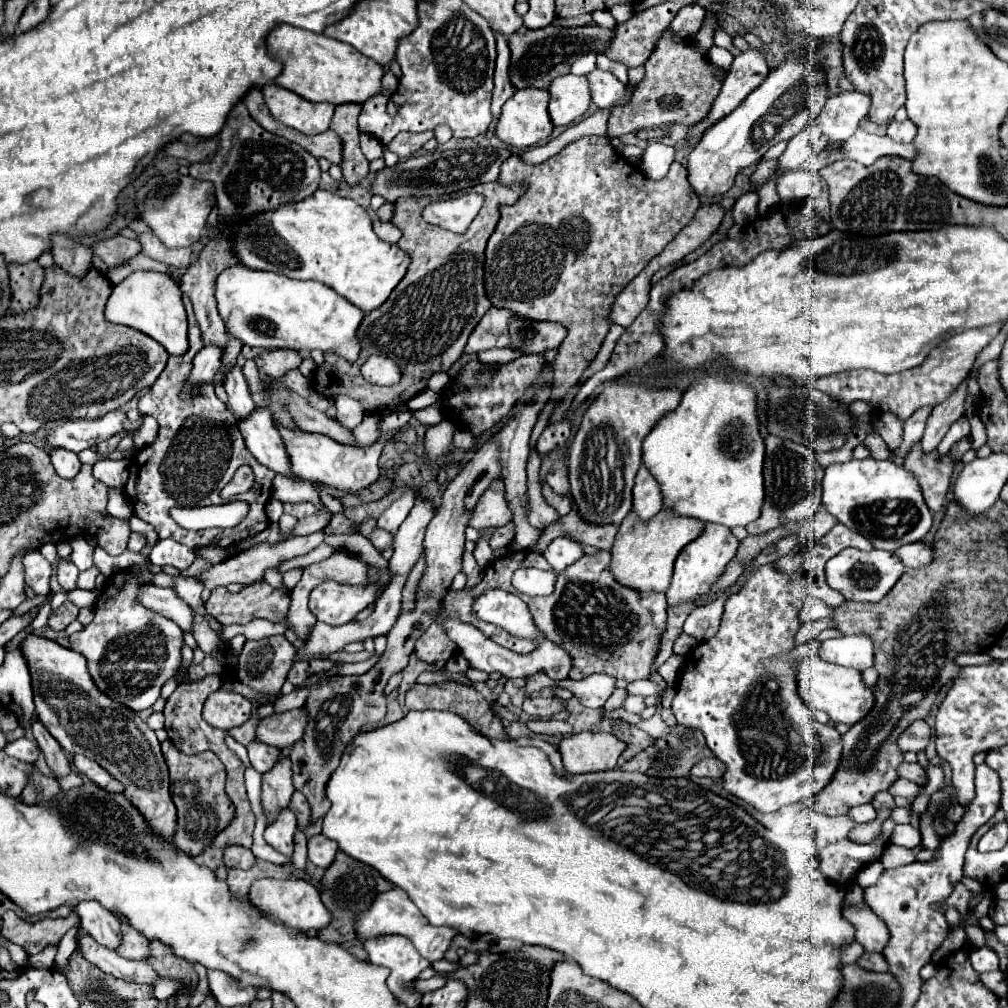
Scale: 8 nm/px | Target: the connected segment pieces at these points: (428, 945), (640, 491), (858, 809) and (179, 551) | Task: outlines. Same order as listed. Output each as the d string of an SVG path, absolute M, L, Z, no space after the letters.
M399 888L389 890L387 894L377 896L377 902L373 902L373 906L367 910L367 914L361 914L361 922L357 924L357 936L359 938L373 938L373 936L383 936L383 934L401 934L413 940L415 948L419 950L419 954L431 962L441 960L445 956L445 950L451 944L451 938L455 936L455 930L447 928L447 926L431 926L425 916L417 910L417 906L409 900L409 896L405 892L401 892Z
M641 466L633 484L631 512L635 512L643 522L647 522L659 510L661 510L661 490L657 490L657 482L653 482L653 476L645 472L645 468Z
M861 804L861 806L855 806L853 810L849 810L849 814L851 814L857 822L869 822L869 820L875 820L875 808L873 808L873 804Z
M159 540L149 554L149 560L157 566L175 566L179 570L187 570L195 560L195 552L175 540Z

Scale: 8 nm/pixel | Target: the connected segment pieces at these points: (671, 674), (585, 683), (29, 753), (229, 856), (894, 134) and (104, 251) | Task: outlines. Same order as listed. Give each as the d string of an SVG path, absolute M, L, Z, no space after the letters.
M673 656L671 660L667 660L665 664L659 666L659 674L667 684L675 684L681 672L681 664L683 664L683 656Z
M593 674L593 676L587 676L585 680L561 680L561 682L555 682L555 686L563 686L563 688L569 688L579 700L581 704L589 706L589 708L603 708L605 700L613 694L615 690L615 678L609 676L609 674Z
M19 738L19 740L9 742L9 744L3 748L3 752L5 752L7 756L13 756L13 758L21 760L21 762L35 762L35 760L37 760L37 754L39 754L37 746L35 746L33 742L29 742L27 738Z
M229 846L225 850L225 866L227 868L249 870L253 864L255 864L255 856L251 850L247 850L243 846Z
M891 120L889 122L889 128L887 128L887 134L895 142L913 142L915 140L915 134L917 134L917 126L911 120L905 120L905 122Z
M117 234L113 238L107 238L107 240L101 240L101 242L91 246L91 252L95 256L99 256L107 266L123 264L127 258L135 256L139 250L141 250L141 246L139 246L137 240L125 238L121 234Z

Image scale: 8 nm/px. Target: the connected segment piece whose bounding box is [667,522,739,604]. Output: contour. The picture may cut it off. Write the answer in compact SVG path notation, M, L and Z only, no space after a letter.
M705 522L705 528L699 534L699 538L689 542L675 560L675 570L673 570L673 580L667 592L667 602L669 604L681 604L685 600L693 602L697 596L705 594L709 590L709 584L725 570L727 562L735 556L737 546L739 546L739 540L733 536L733 532L727 526Z

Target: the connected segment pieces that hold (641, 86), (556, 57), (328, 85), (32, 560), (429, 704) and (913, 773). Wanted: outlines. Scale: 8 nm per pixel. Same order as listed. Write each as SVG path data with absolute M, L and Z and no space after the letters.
M667 28L649 60L645 62L645 78L633 90L633 102L625 110L613 110L607 122L607 138L623 136L643 128L657 128L661 124L683 124L695 126L707 118L713 100L717 98L723 80L713 74L709 60L697 50L695 40L675 38L671 28Z
M597 24L583 26L583 28L561 28L561 26L547 26L539 30L529 30L529 34L511 34L509 48L511 48L511 82L515 88L547 88L557 76L569 74L571 64L589 52L605 52L613 40L613 30L601 28Z
M279 24L275 30L269 32L265 44L269 46L267 52L283 64L281 74L273 82L303 96L309 102L331 102L335 106L347 102L363 104L365 98L381 90L383 66L365 58L361 52L345 42L289 24Z
M29 550L23 554L23 568L25 568L25 584L35 592L47 596L51 592L51 566L45 562L39 550Z
M445 682L445 684L437 684L437 686L429 686L429 684L413 684L407 694L405 694L405 704L409 710L447 710L453 714L459 714L461 718L465 718L479 734L487 736L487 738L509 738L503 722L493 714L491 704L473 688L473 686L465 686L465 684L455 684L455 682Z
M903 762L903 764L897 768L897 772L899 772L899 776L901 776L901 778L911 780L911 782L915 782L915 784L921 784L921 786L923 786L923 784L927 782L925 770L923 770L923 766L921 766L919 762L915 762L915 764Z

